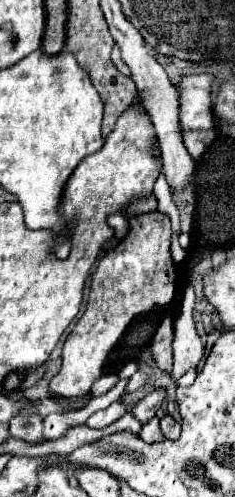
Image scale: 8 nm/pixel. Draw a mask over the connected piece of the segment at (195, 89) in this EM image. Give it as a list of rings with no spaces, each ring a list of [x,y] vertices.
[[[191,74],[181,78],[179,110],[181,110],[181,128],[207,132],[215,126],[215,114],[211,110],[211,74]]]

